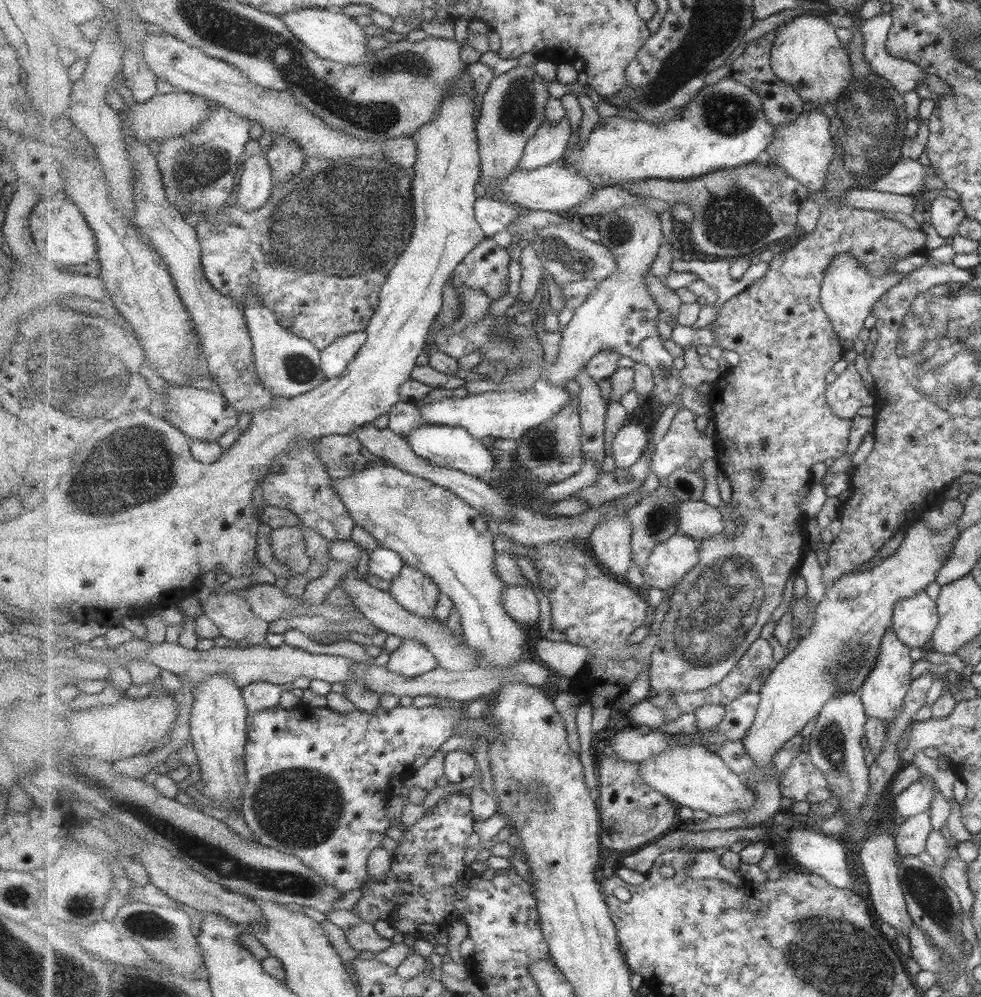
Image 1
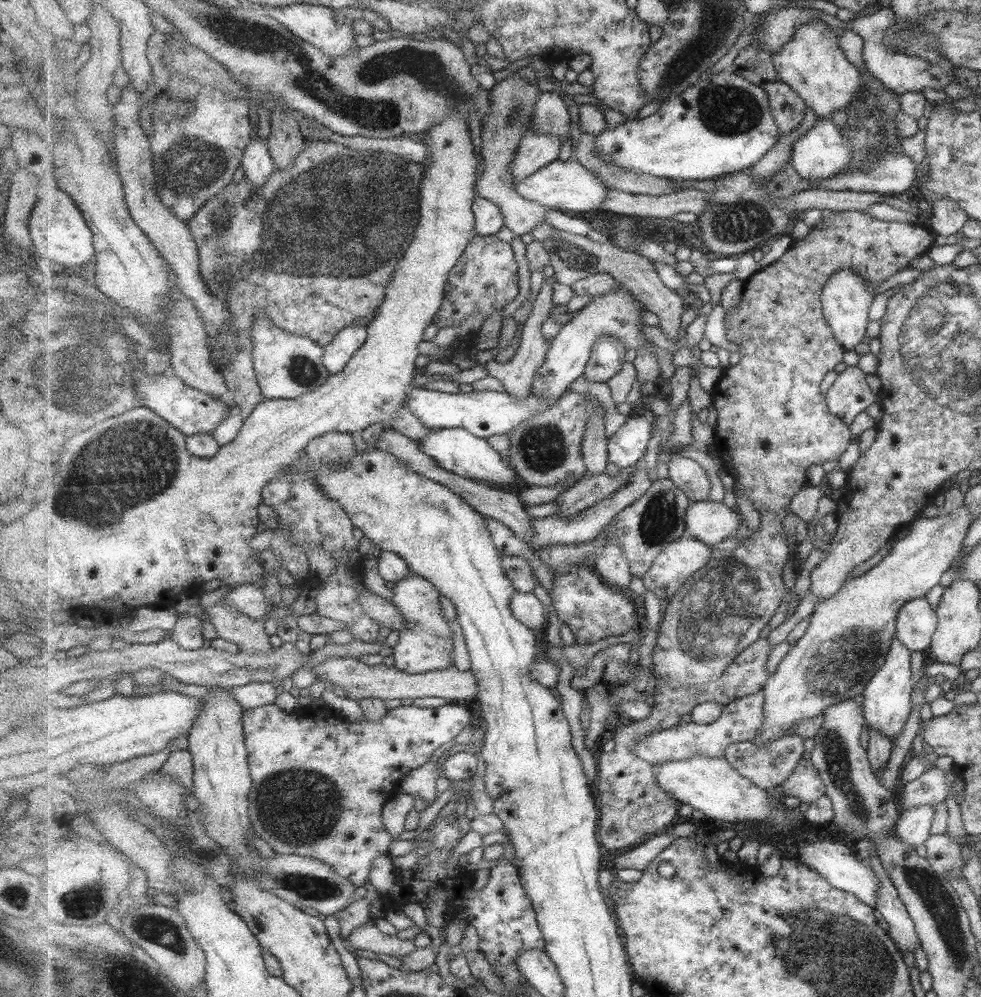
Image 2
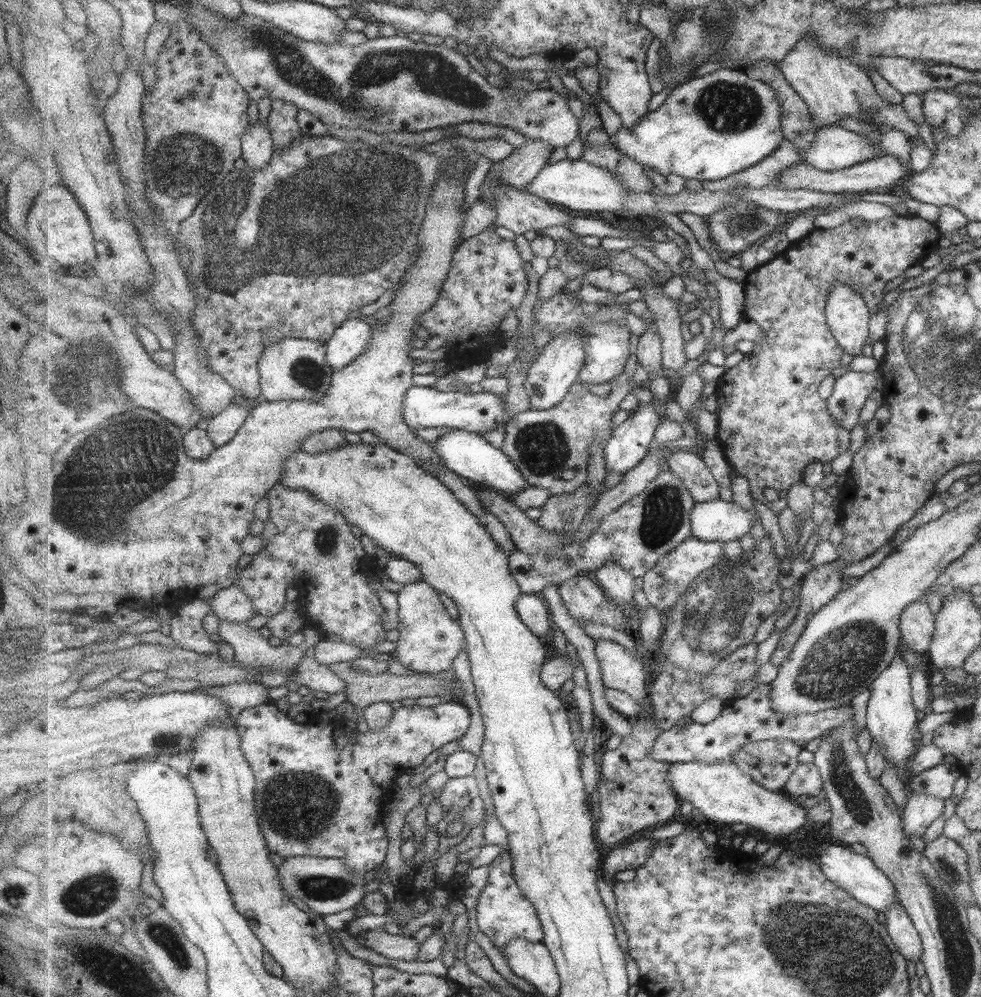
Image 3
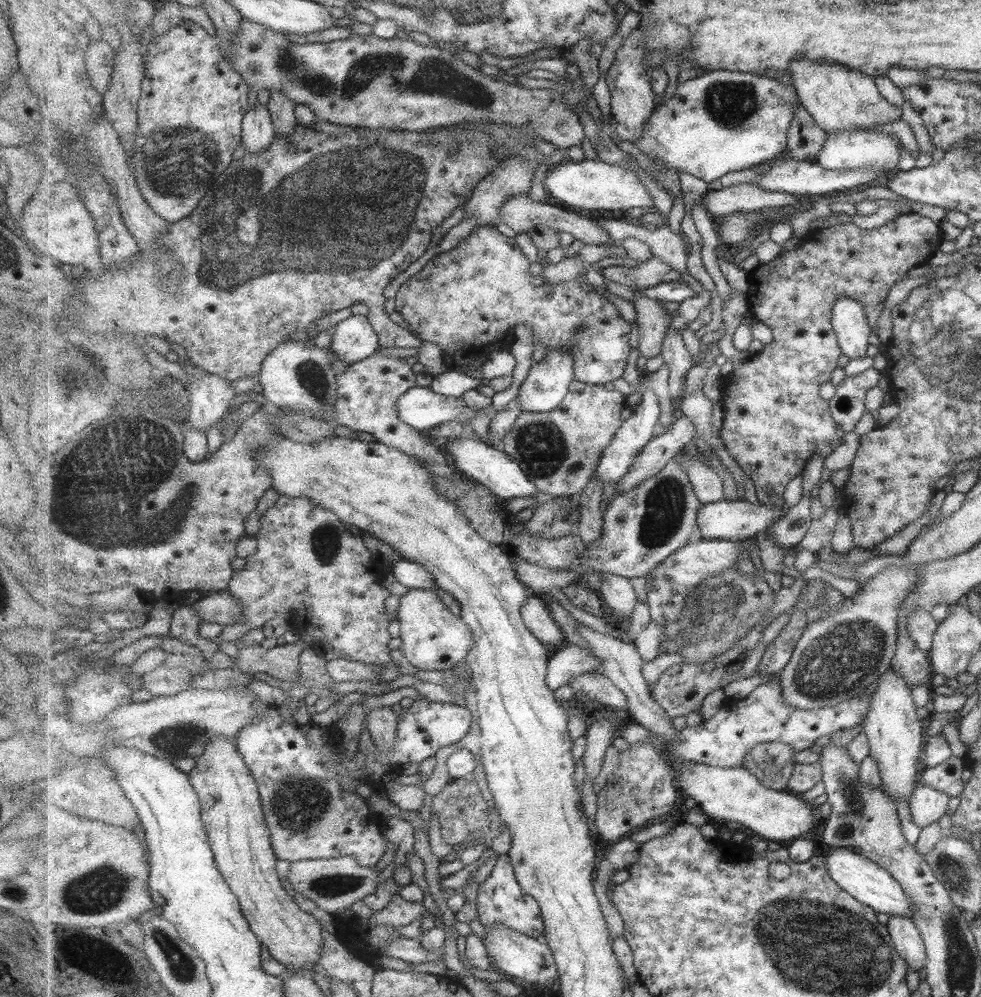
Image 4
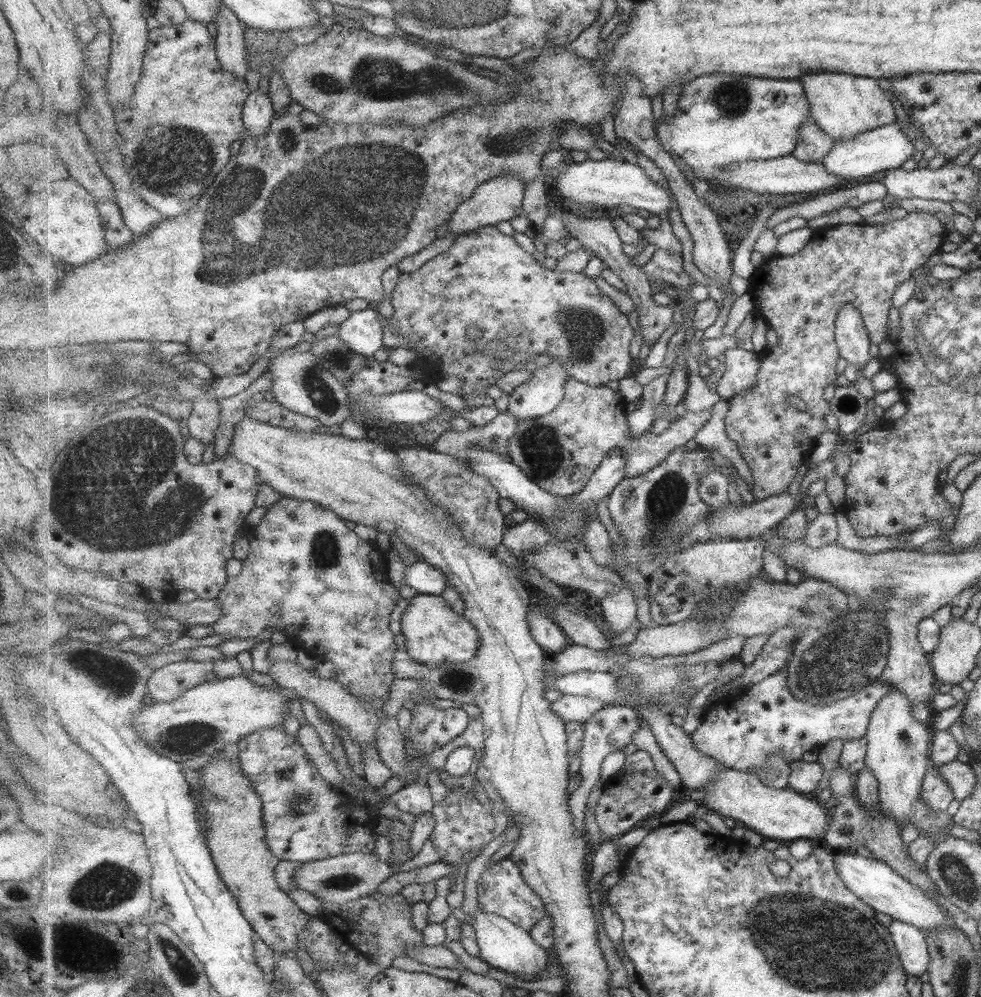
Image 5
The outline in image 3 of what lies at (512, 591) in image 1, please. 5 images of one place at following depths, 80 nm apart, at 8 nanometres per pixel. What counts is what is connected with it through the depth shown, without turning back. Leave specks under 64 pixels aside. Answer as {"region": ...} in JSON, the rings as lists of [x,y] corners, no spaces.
{"region":[[[523,594],[517,602],[517,611],[522,622],[536,635],[551,638],[552,619],[549,618],[549,609],[541,602],[539,596]]]}

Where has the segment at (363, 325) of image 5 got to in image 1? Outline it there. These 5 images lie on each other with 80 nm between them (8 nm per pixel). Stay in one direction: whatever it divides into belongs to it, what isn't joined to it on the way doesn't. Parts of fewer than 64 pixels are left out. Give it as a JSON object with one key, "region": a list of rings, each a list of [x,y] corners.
{"region":[[[366,331],[354,332],[338,338],[322,352],[322,367],[327,379],[341,376],[349,363],[359,355],[359,351],[367,342]]]}

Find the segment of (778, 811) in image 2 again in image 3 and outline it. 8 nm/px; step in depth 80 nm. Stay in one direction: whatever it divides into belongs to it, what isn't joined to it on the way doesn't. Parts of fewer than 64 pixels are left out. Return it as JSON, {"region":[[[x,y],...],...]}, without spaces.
{"region":[[[678,762],[668,766],[668,779],[676,795],[683,801],[693,804],[702,813],[702,819],[709,819],[716,823],[744,824],[769,836],[785,836],[797,832],[809,821],[807,809],[794,803],[793,798],[786,793],[767,790],[749,774],[737,766],[735,762],[706,763],[706,762]]]}

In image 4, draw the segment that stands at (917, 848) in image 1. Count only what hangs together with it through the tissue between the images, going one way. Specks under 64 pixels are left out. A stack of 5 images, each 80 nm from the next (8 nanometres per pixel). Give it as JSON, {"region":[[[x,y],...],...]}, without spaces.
{"region":[[[926,783],[919,784],[907,800],[911,822],[919,829],[937,822],[948,810],[948,799],[943,791],[926,786]]]}

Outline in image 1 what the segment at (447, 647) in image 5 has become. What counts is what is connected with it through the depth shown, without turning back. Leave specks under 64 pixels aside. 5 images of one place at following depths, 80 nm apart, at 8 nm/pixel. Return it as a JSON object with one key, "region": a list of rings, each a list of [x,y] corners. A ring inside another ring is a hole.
{"region":[[[405,563],[399,578],[395,578],[390,584],[389,592],[405,610],[423,616],[427,620],[437,620],[435,608],[441,591],[433,582],[433,578],[423,574],[421,570]],[[402,640],[400,647],[389,655],[386,667],[405,679],[427,674],[439,668],[435,655],[418,640]]]}

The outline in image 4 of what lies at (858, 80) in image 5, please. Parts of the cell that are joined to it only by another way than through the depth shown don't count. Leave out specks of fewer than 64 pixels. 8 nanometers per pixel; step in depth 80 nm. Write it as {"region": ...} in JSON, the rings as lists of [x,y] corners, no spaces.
{"region":[[[797,58],[791,62],[792,84],[799,94],[799,102],[807,108],[819,127],[828,134],[863,131],[873,125],[883,125],[900,120],[901,110],[888,104],[880,96],[874,84],[874,78],[849,70],[839,63],[811,62],[807,58]]]}

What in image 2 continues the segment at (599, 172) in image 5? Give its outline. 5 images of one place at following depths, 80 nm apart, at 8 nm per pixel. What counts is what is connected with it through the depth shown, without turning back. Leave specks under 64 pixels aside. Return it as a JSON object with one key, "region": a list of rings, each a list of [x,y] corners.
{"region":[[[573,157],[567,161],[555,161],[523,180],[514,179],[512,184],[522,198],[539,203],[545,209],[565,212],[589,212],[602,210],[609,191],[605,182],[593,170],[587,170]]]}

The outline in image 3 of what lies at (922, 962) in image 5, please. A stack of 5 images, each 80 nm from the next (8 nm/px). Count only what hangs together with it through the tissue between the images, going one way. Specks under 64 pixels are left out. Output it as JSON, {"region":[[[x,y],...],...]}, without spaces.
{"region":[[[897,902],[887,905],[882,912],[890,941],[899,950],[899,954],[903,954],[903,958],[915,962],[922,953],[920,936],[904,908]]]}

